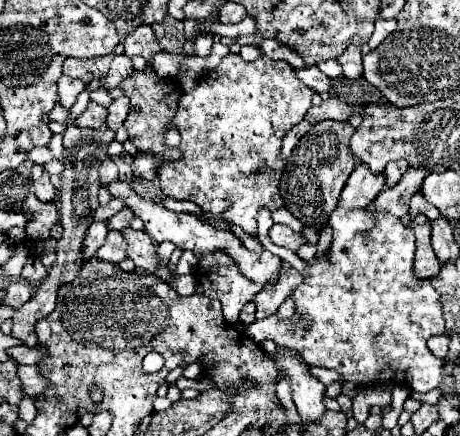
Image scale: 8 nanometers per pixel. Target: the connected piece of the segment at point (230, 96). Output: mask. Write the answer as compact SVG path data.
M226 54L214 70L200 78L194 90L180 98L172 124L182 136L180 150L184 158L178 162L162 164L160 186L164 194L174 200L192 200L204 210L208 218L222 218L256 236L258 210L262 206L268 210L284 206L278 190L278 178L284 170L284 162L280 160L280 146L284 134L294 124L298 124L312 106L312 94L312 88L300 82L294 68L284 60L272 60L262 54L258 60L246 62L240 54Z

